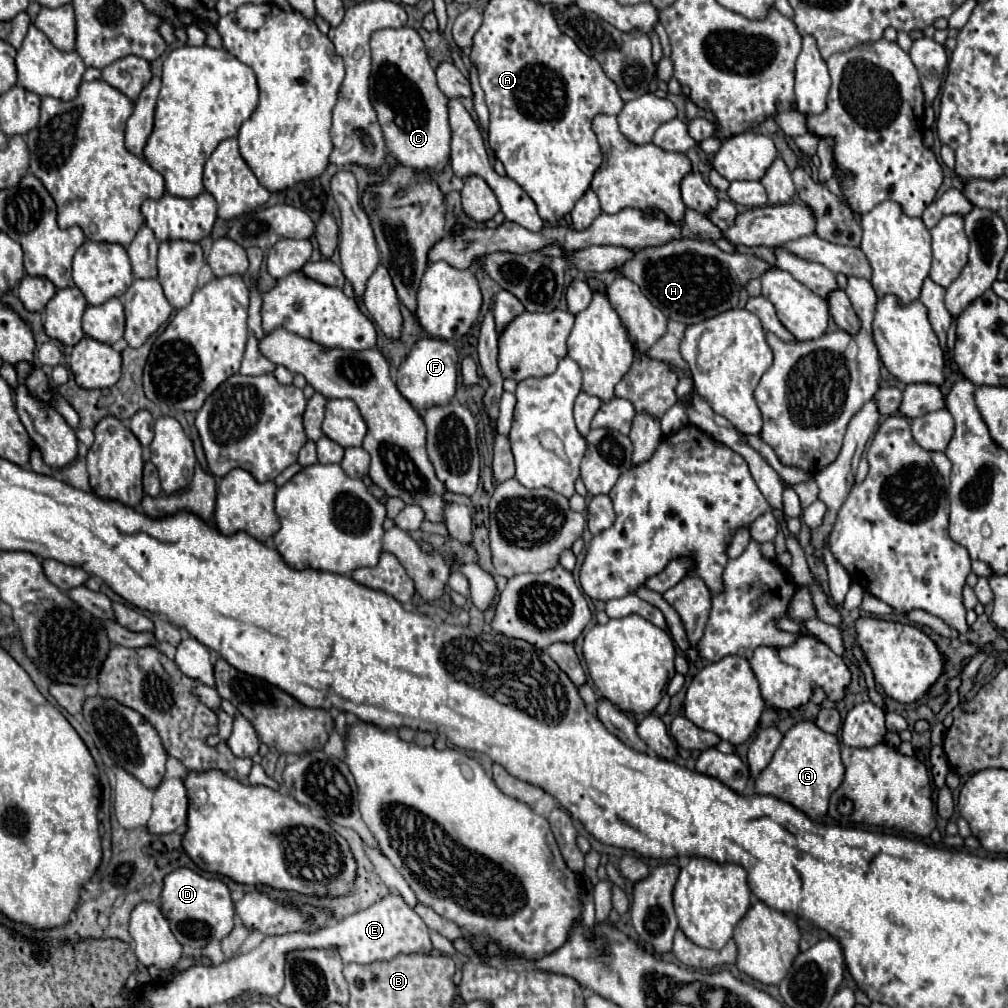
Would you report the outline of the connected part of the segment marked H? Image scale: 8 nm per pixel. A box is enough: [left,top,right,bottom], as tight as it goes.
[614,237,770,325]

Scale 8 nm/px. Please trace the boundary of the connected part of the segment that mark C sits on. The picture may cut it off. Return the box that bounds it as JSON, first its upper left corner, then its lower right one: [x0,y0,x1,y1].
[370,27,452,173]

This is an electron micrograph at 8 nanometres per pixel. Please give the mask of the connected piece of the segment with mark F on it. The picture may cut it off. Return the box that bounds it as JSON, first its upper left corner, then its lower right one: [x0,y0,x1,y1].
[396,339,458,413]

